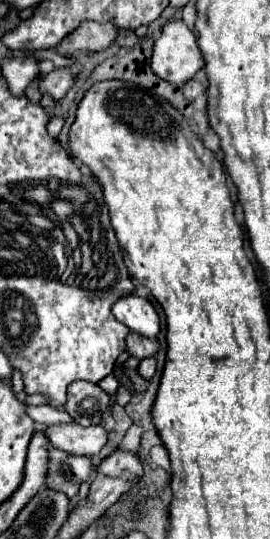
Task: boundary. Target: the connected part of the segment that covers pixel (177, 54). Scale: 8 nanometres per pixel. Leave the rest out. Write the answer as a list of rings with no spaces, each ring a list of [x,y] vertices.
[[[169,21],[153,47],[153,73],[173,85],[183,85],[203,65],[205,61],[195,33],[183,21]]]

